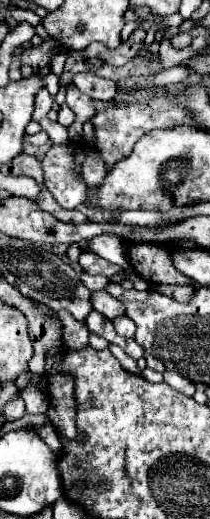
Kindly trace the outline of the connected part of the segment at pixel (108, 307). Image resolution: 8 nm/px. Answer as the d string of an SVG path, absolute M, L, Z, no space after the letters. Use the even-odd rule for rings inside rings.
M97 291L97 293L93 293L91 303L93 303L93 309L95 309L97 313L101 313L103 317L107 317L107 319L111 319L111 321L113 321L115 317L119 317L119 315L125 315L123 305L119 305L119 301L117 301L115 297L111 297L107 291Z

